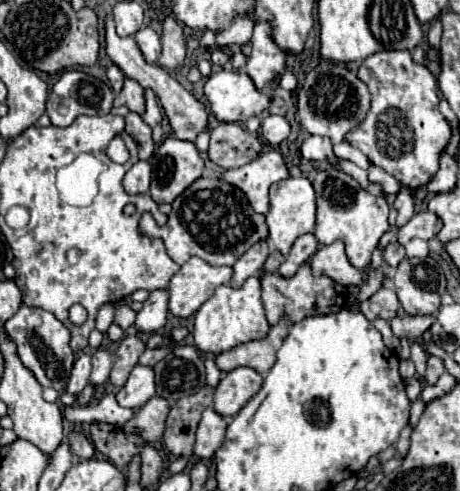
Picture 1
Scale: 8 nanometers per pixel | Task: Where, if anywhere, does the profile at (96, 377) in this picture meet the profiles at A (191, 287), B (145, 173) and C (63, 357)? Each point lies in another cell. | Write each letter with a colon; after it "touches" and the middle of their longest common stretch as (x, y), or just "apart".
A: apart
B: apart
C: apart

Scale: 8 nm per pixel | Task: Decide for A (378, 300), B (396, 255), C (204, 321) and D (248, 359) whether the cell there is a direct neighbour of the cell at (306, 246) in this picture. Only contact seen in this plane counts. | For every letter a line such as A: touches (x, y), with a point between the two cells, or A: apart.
A: apart
B: apart
C: apart
D: apart

